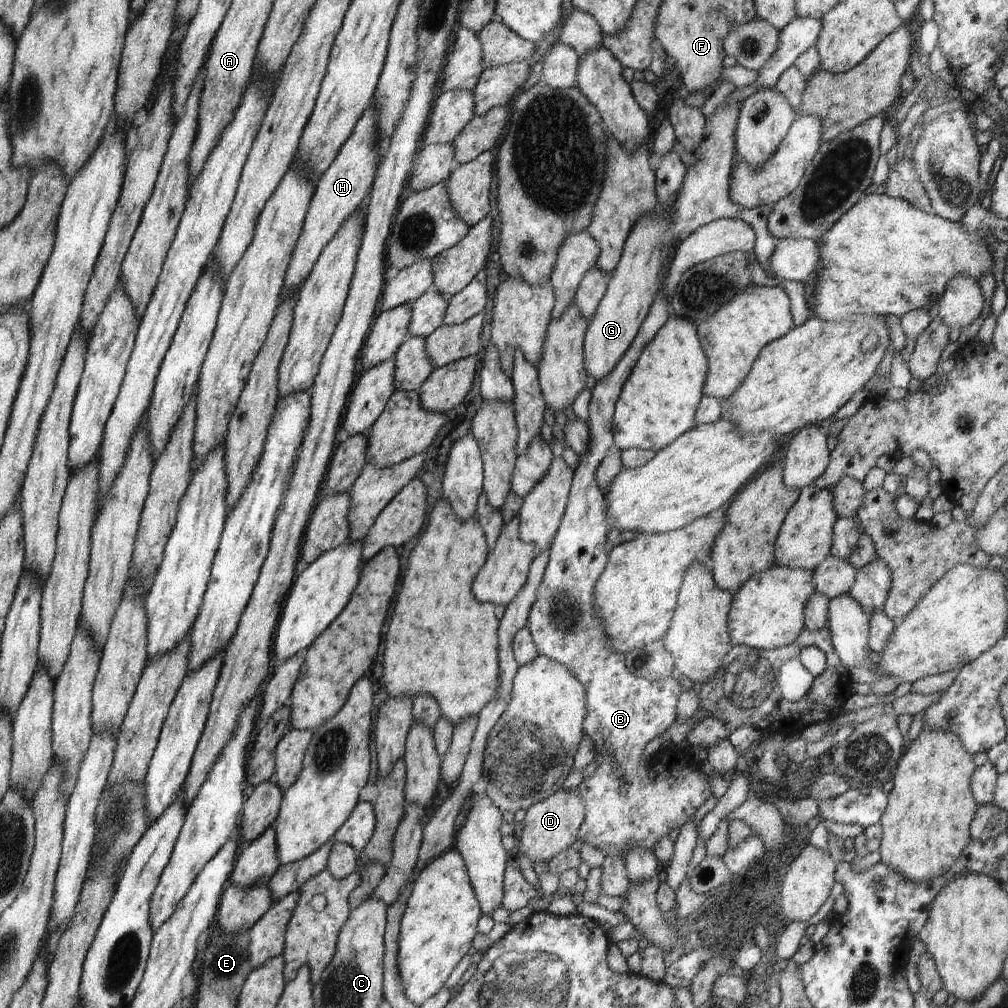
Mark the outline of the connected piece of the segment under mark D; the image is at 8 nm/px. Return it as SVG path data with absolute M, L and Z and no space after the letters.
M576 788L557 790L552 796L533 804L527 808L523 823L525 824L522 834L517 838L520 852L534 864L535 861L546 860L558 854L578 839L577 834L585 819L585 806L581 794Z

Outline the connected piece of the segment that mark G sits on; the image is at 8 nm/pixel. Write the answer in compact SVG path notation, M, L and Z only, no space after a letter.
M738 95L728 97L723 105L715 108L713 115L705 119L705 131L694 152L696 162L686 166L684 180L669 209L665 211L658 202L655 209L647 215L642 215L628 233L622 256L610 274L606 292L588 322L584 337L584 364L588 374L596 381L608 375L626 352L661 290L667 263L673 260L672 254L686 237L694 234L701 226L718 219L738 219L749 224L758 238L758 245L753 250L755 258L767 272L769 258L778 241L769 233L767 227L767 218L772 207L762 205L761 208L745 209L729 199L729 181L733 157L736 156L735 128L739 117L739 104Z

